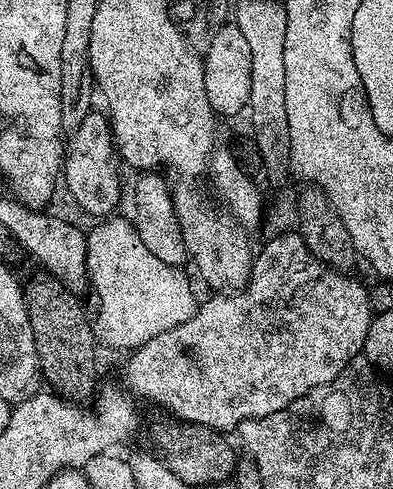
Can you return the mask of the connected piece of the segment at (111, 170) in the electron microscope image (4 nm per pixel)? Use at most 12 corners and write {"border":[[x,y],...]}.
{"border":[[105,113],[68,138],[64,190],[102,218],[122,198],[120,159]]}

